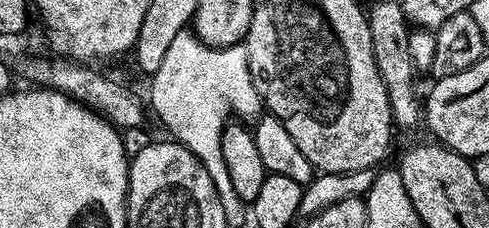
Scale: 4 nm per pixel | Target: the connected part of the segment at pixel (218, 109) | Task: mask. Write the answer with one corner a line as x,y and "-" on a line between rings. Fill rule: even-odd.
194,33
178,34
173,36
173,44
169,44
169,52
165,52
161,68
157,68
157,72
150,75
149,82
150,109
155,109
155,114
163,121
164,128
171,133
168,135
189,148
189,152
193,152
193,156
201,160
209,176
229,176
229,168
223,170
225,156
221,152
224,128
228,126
232,116
239,120
255,120
261,114
259,93
249,72
246,45
206,46

